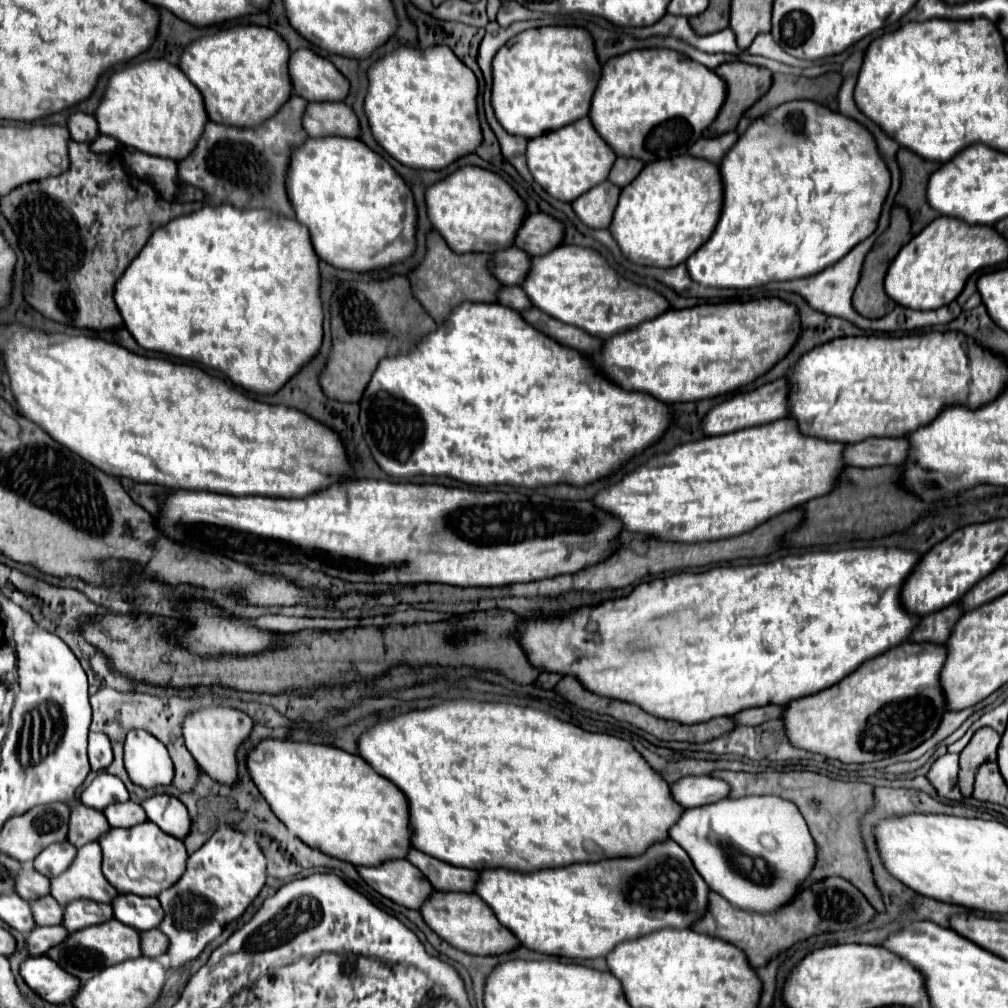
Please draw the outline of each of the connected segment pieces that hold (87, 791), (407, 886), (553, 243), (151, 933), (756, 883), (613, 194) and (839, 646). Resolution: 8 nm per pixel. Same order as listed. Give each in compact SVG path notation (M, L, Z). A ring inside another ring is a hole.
M100 772L92 780L92 784L86 786L82 792L82 804L96 810L104 810L114 802L126 802L126 800L128 800L128 790L124 782L108 772Z
M386 860L378 866L356 866L356 870L378 894L406 908L420 910L420 904L434 890L408 860Z
M530 214L520 224L514 246L524 250L526 254L540 256L550 248L556 248L562 242L564 228L558 220L550 218L548 214Z
M156 928L140 932L140 946L142 946L142 954L148 958L162 956L166 952L166 936L162 936L162 932Z
M750 796L738 800L724 798L706 806L688 808L668 834L676 844L682 844L710 890L730 900L736 908L746 908L750 912L770 912L778 908L778 904L786 904L786 900L798 892L798 884L810 874L816 858L816 846L802 814L794 808L794 804L780 796Z
M608 180L594 186L572 202L572 210L588 228L608 228L610 212L614 212L614 200L618 200L620 188Z
M848 548L838 552L806 552L806 554L788 554L784 558L778 558L768 564L756 564L756 566L718 566L700 574L674 574L670 578L658 578L650 582L642 582L634 592L626 598L608 600L602 602L596 608L582 608L576 612L570 612L564 618L554 618L554 624L546 624L546 620L538 620L534 624L534 614L530 616L530 628L526 628L526 652L530 652L530 662L538 664L538 668L546 672L558 672L558 674L572 674L586 684L592 692L600 692L600 696L614 696L618 700L630 700L632 704L638 704L646 708L648 712L654 712L654 716L662 716L666 720L678 720L682 724L696 724L702 720L718 718L718 716L734 716L746 708L754 706L766 706L766 704L788 704L792 700L812 696L824 688L830 688L838 684L842 678L852 674L858 666L862 666L866 660L872 660L884 652L888 652L894 646L900 646L910 640L914 628L920 624L920 616L908 612L902 606L900 594L902 586L908 580L908 576L914 572L918 562L922 560L920 552L914 550L902 550L902 548ZM594 624L596 632L602 636L602 642L596 644L592 640L594 636Z

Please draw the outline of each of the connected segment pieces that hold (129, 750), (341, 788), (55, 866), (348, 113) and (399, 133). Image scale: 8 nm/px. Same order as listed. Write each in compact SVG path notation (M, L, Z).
M140 728L126 734L124 764L130 780L142 788L166 786L174 776L174 766L166 746L150 732Z
M264 738L248 750L246 764L252 782L270 804L276 818L310 848L350 864L378 864L378 860L386 860L386 856L404 858L410 850L406 796L390 780L376 774L360 756L326 744Z
M68 840L54 842L54 844L50 844L48 848L44 848L36 856L34 868L38 872L42 872L44 876L54 878L54 876L62 874L70 866L70 860L74 860L74 852L76 852L76 848Z
M310 102L302 116L302 126L310 138L348 136L358 138L360 126L352 108L344 102Z
M398 46L368 68L364 114L374 140L400 164L440 170L482 142L476 94L474 72L448 46Z

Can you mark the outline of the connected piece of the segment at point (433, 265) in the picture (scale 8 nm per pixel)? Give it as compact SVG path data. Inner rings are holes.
M430 232L426 238L424 260L412 272L408 272L412 294L436 322L442 322L450 314L452 306L462 302L496 302L494 292L498 292L500 284L488 272L488 260L490 254L482 252L456 254L446 246L440 234Z

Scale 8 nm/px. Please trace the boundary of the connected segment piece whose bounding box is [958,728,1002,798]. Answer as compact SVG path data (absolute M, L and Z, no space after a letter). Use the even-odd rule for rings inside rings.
M980 728L972 736L968 746L960 752L960 774L958 774L960 782L958 784L960 784L964 798L972 796L974 776L976 776L978 766L982 766L984 762L996 760L1000 740L1002 740L1002 736L994 728Z

